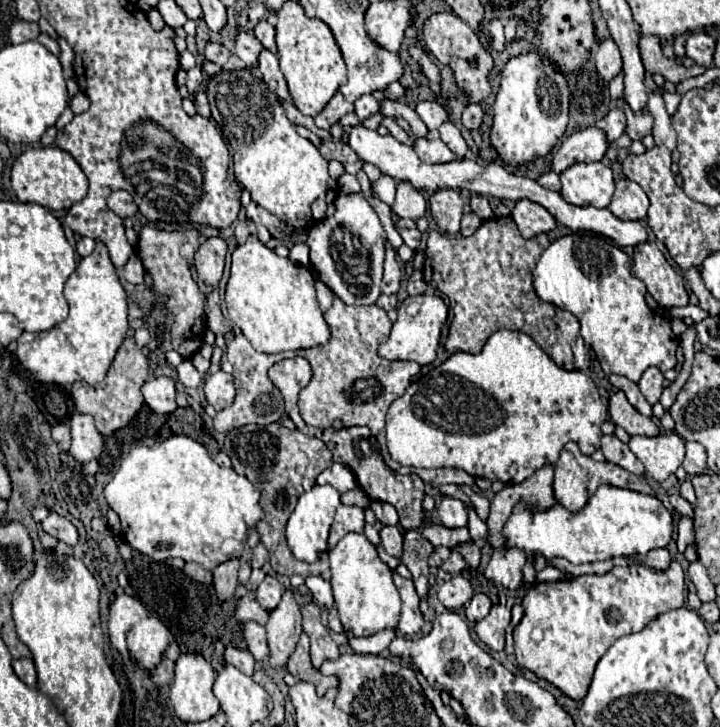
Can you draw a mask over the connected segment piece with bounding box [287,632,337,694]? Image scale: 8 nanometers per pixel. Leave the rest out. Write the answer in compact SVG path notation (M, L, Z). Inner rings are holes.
M305 632L301 634L301 640L299 640L295 652L291 654L289 662L287 662L287 670L289 670L297 680L311 682L311 684L315 684L317 688L323 684L323 688L319 688L321 694L325 694L331 686L337 686L337 682L335 682L335 684L327 684L327 682L325 682L327 676L323 676L319 670L313 668L313 664L311 664L311 660L309 660L309 636L307 636Z

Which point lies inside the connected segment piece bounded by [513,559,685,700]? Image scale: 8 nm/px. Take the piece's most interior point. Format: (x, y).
(567, 626)

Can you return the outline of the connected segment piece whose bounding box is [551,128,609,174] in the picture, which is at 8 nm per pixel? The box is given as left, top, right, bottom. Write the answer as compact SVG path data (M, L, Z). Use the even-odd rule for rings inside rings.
M587 128L575 132L567 140L563 140L559 152L555 152L551 168L553 172L561 174L565 168L573 166L575 162L597 162L605 156L607 148L609 142L601 128Z

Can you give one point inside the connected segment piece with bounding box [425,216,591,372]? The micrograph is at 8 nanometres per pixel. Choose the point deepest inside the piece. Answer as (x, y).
(487, 277)

